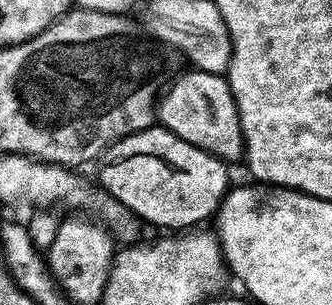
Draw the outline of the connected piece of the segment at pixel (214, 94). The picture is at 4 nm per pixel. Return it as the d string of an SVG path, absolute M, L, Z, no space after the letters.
M195 68L189 71L189 74L181 73L175 79L177 82L173 86L171 83L159 99L159 125L174 132L174 136L186 140L186 144L202 148L207 154L212 154L225 164L233 164L232 162L238 161L239 158L241 161L245 157L244 133L240 127L238 108L232 89L228 87L227 77L207 74L206 71Z

